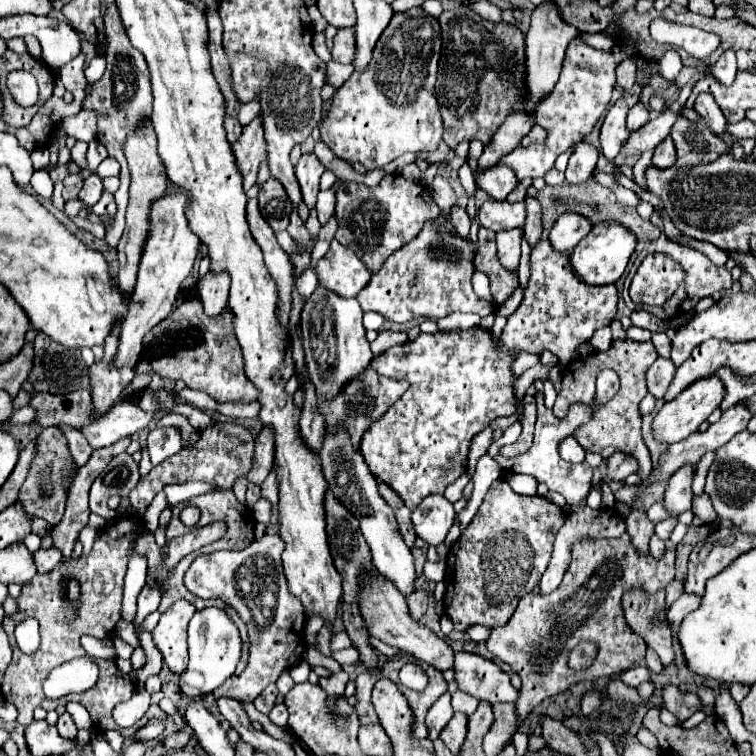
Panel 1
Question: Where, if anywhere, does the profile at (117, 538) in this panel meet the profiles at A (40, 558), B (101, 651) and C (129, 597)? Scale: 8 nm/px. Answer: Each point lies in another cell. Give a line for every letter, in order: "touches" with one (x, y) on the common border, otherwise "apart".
A: touches (50, 571)
B: touches (90, 635)
C: touches (126, 574)

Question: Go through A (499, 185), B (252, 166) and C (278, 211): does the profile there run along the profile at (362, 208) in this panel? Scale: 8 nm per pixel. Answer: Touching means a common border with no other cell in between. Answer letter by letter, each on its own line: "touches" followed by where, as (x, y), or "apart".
A: apart
B: apart
C: apart

